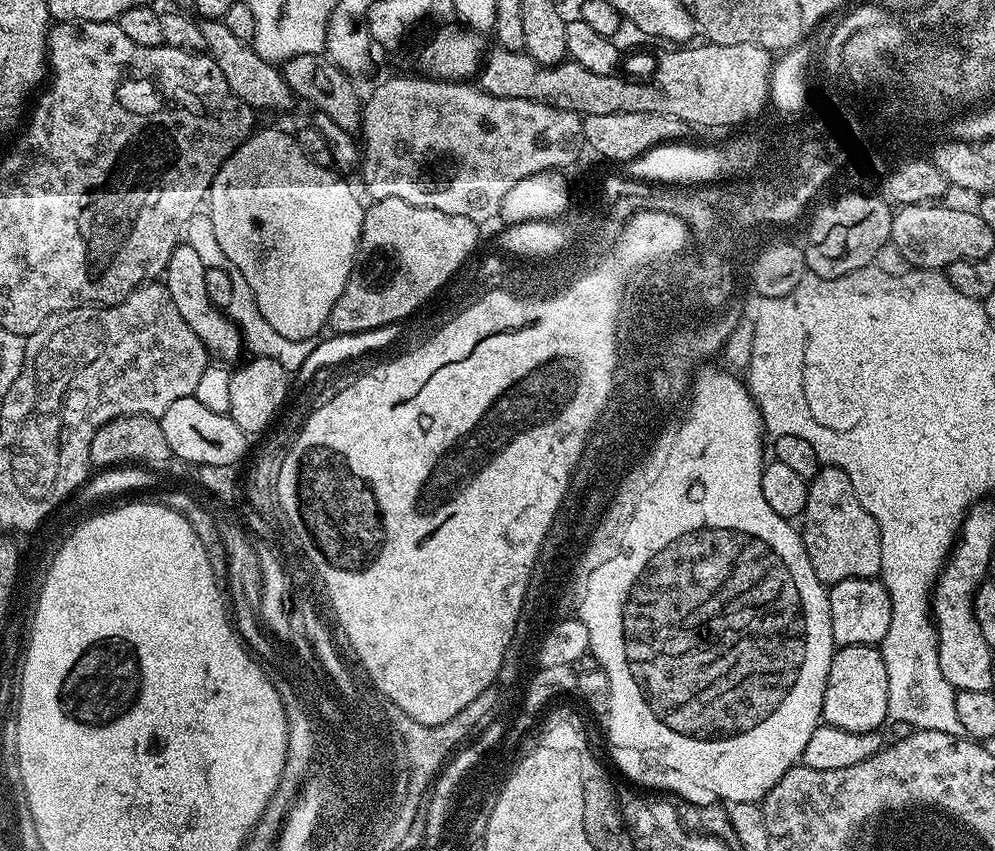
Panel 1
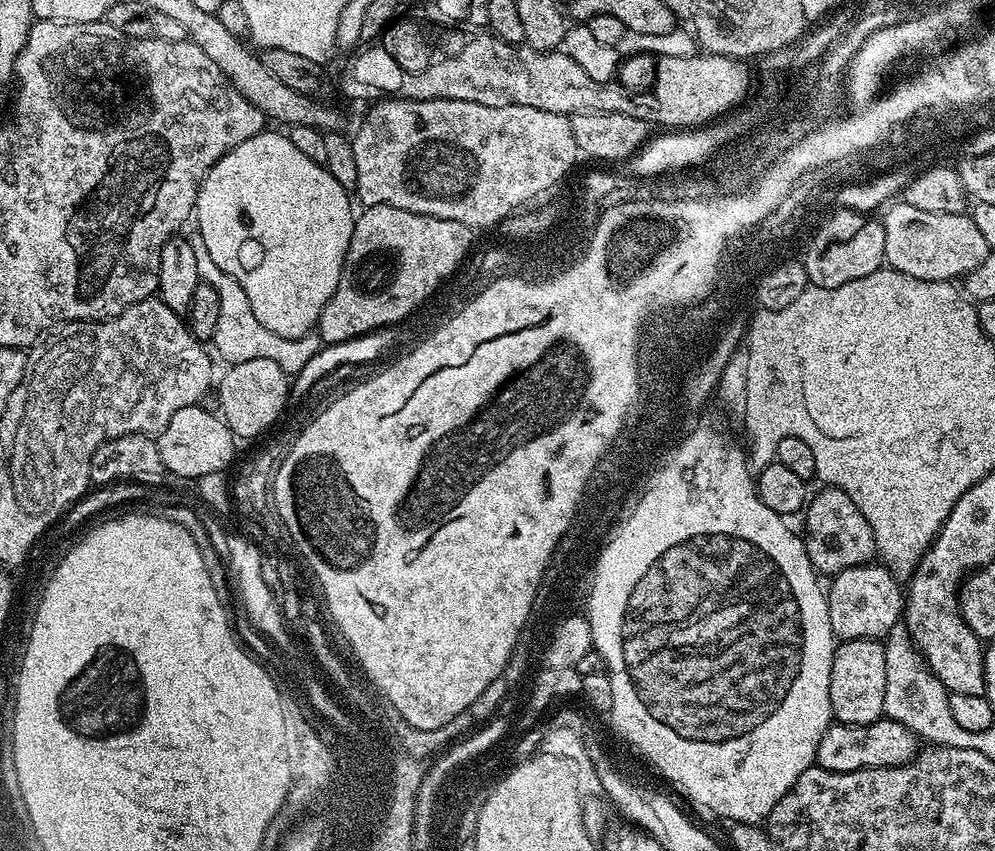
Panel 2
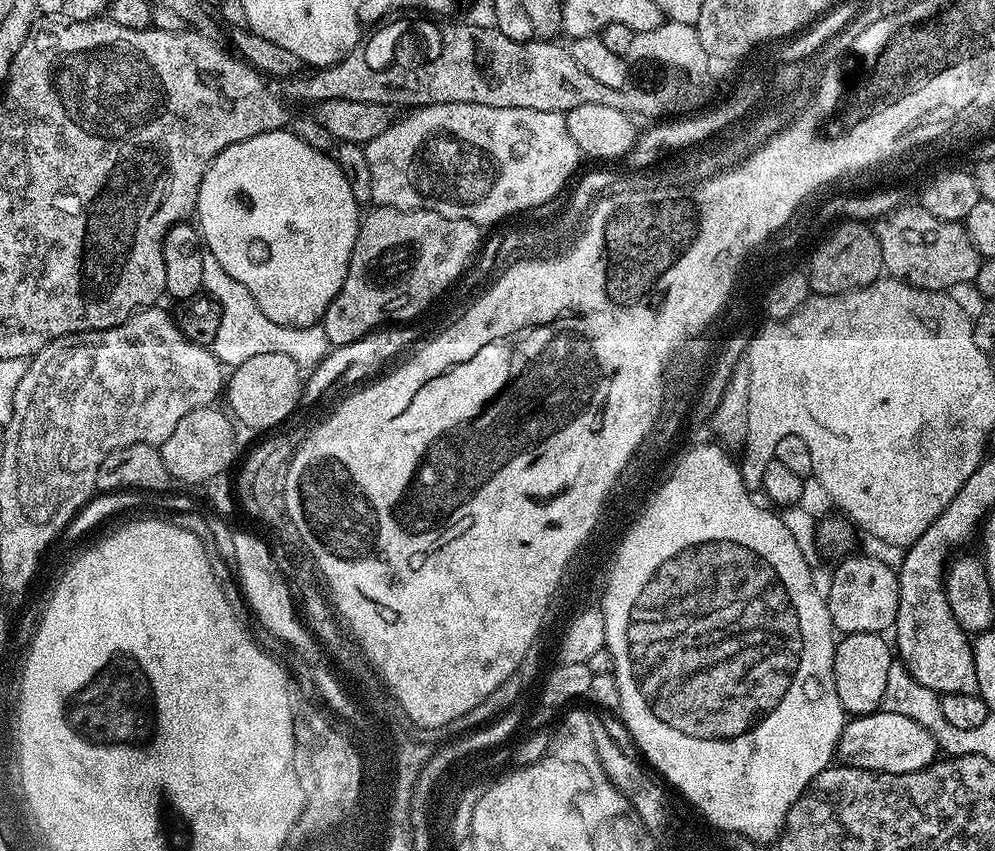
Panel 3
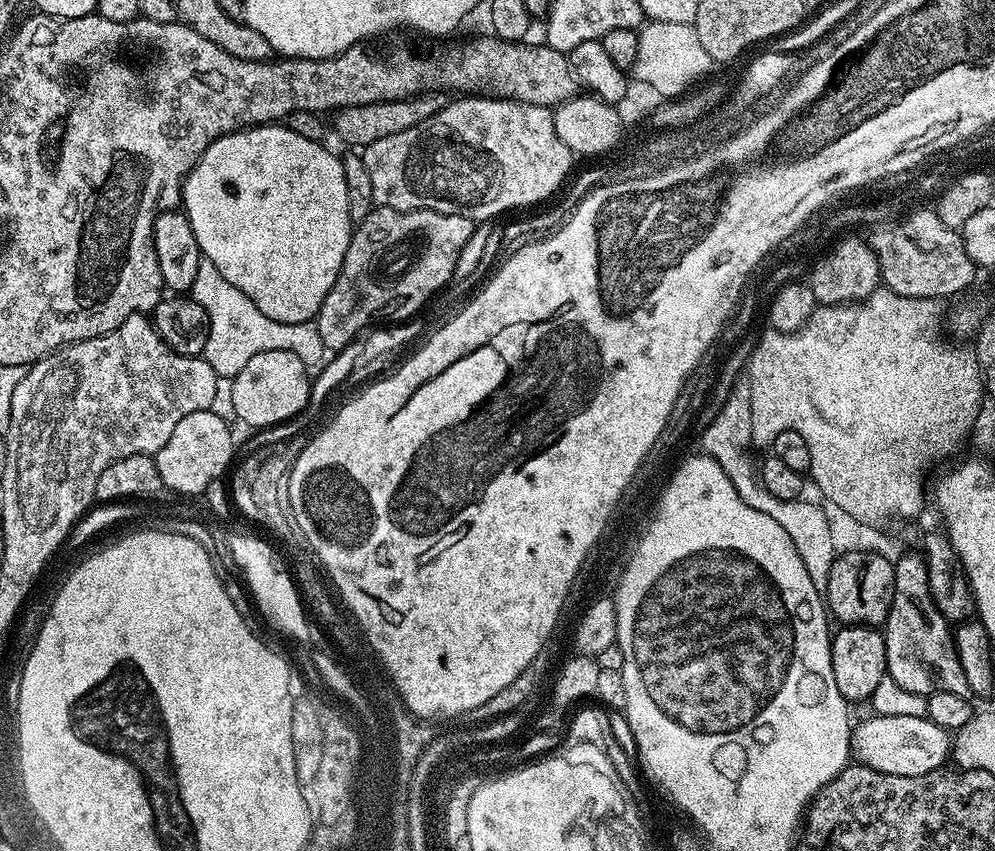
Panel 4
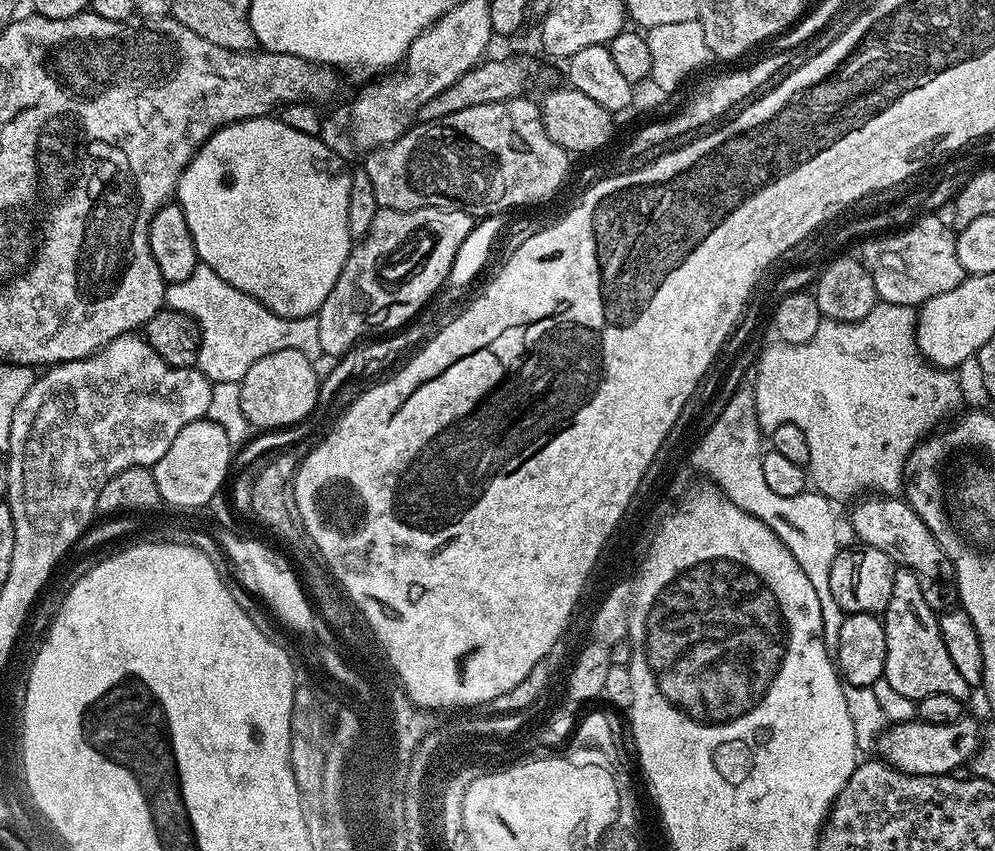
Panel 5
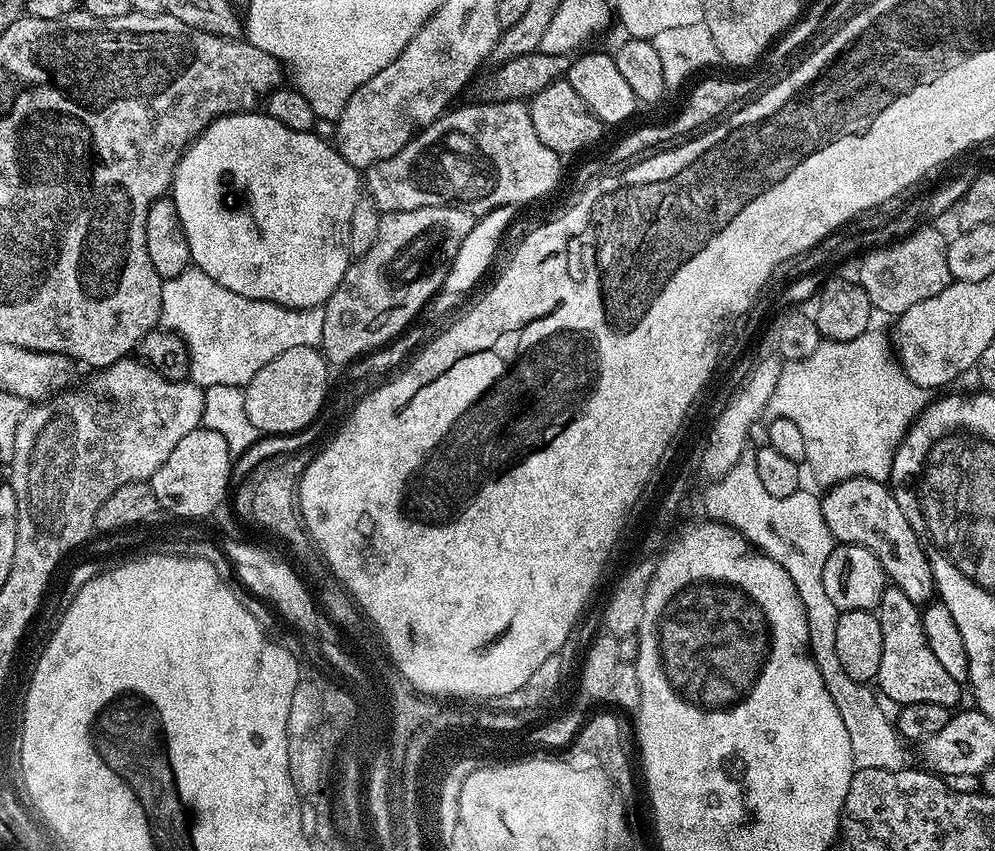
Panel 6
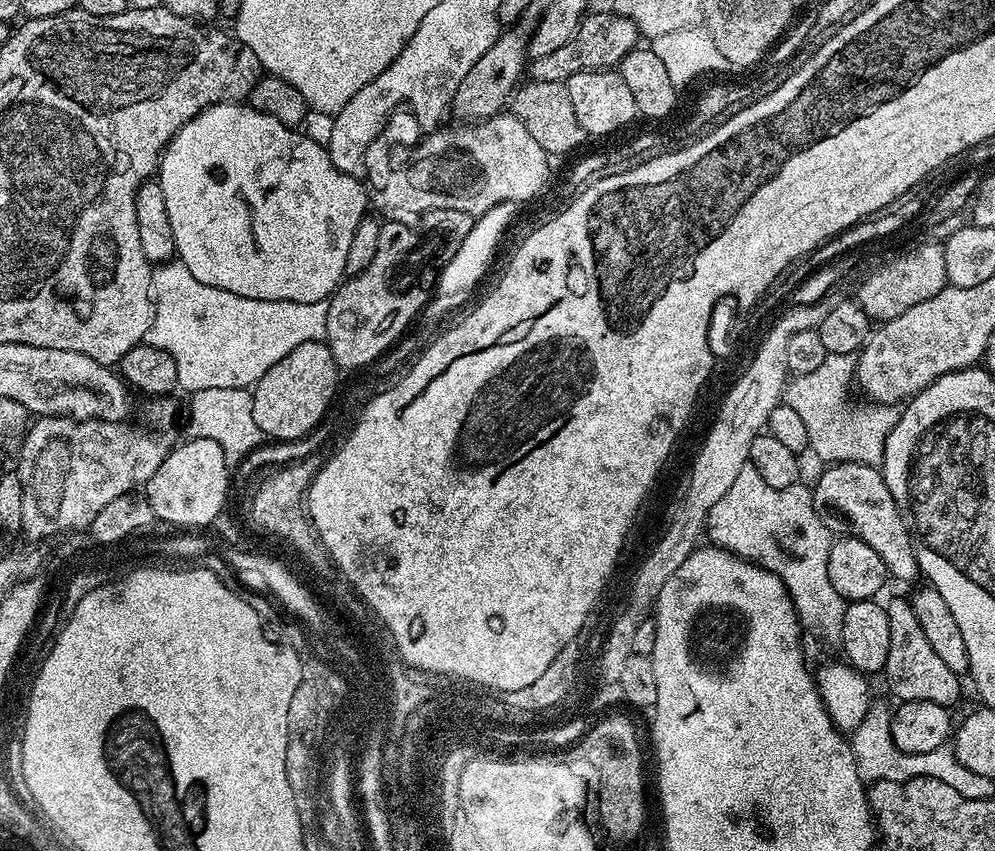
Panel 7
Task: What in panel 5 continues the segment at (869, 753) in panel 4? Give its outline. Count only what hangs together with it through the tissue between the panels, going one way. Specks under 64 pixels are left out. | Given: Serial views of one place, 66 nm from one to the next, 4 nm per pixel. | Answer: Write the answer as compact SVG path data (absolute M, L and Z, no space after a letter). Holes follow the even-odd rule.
M961 718L957 724L893 723L892 729L880 740L879 755L898 771L909 772L911 776L942 776L955 773L956 767L963 762L977 739L976 724L968 719Z

